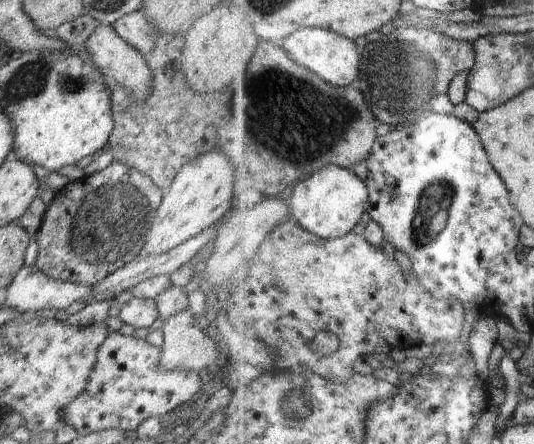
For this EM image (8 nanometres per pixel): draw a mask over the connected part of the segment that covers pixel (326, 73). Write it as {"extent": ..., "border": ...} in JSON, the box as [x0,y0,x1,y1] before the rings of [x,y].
{"extent":[284,28,362,86],"border":[[[322,28],[322,29],[300,29],[292,33],[284,47],[294,55],[297,63],[308,67],[311,71],[320,75],[325,81],[336,86],[353,86],[360,80],[360,65],[362,65],[361,50],[358,49],[356,41],[348,36]]]}

